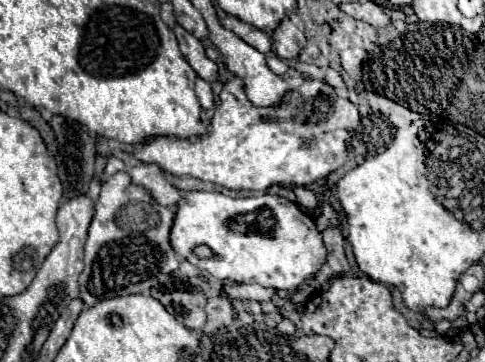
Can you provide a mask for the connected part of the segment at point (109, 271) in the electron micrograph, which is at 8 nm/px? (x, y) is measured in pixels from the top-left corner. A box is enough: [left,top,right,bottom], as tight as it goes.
[78,170,178,306]

